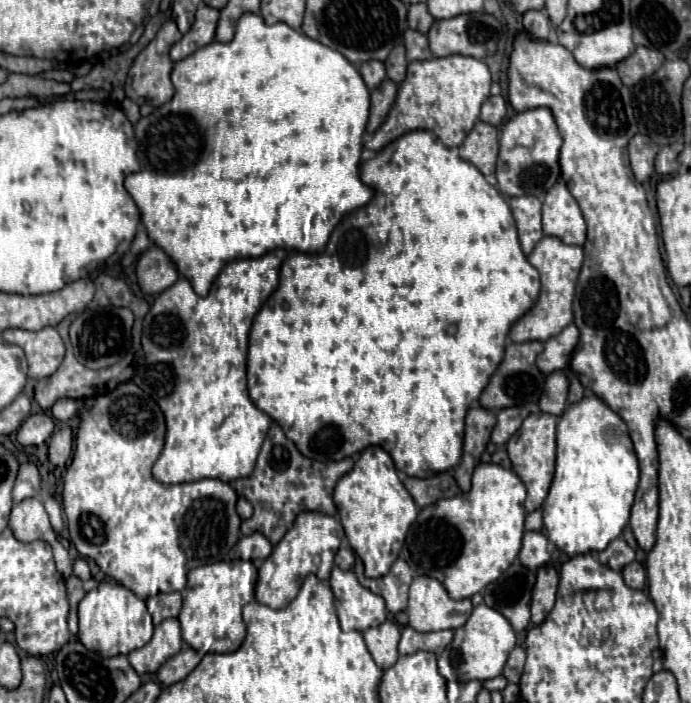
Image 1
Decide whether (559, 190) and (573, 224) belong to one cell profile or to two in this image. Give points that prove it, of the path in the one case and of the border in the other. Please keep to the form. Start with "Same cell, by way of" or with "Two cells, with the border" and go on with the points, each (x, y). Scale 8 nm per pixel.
Same cell, by way of (564, 211), (576, 218)

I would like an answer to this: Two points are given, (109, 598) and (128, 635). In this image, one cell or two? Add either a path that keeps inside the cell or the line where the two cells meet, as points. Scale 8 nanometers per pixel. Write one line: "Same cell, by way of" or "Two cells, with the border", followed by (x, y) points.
Same cell, by way of (122, 618)

